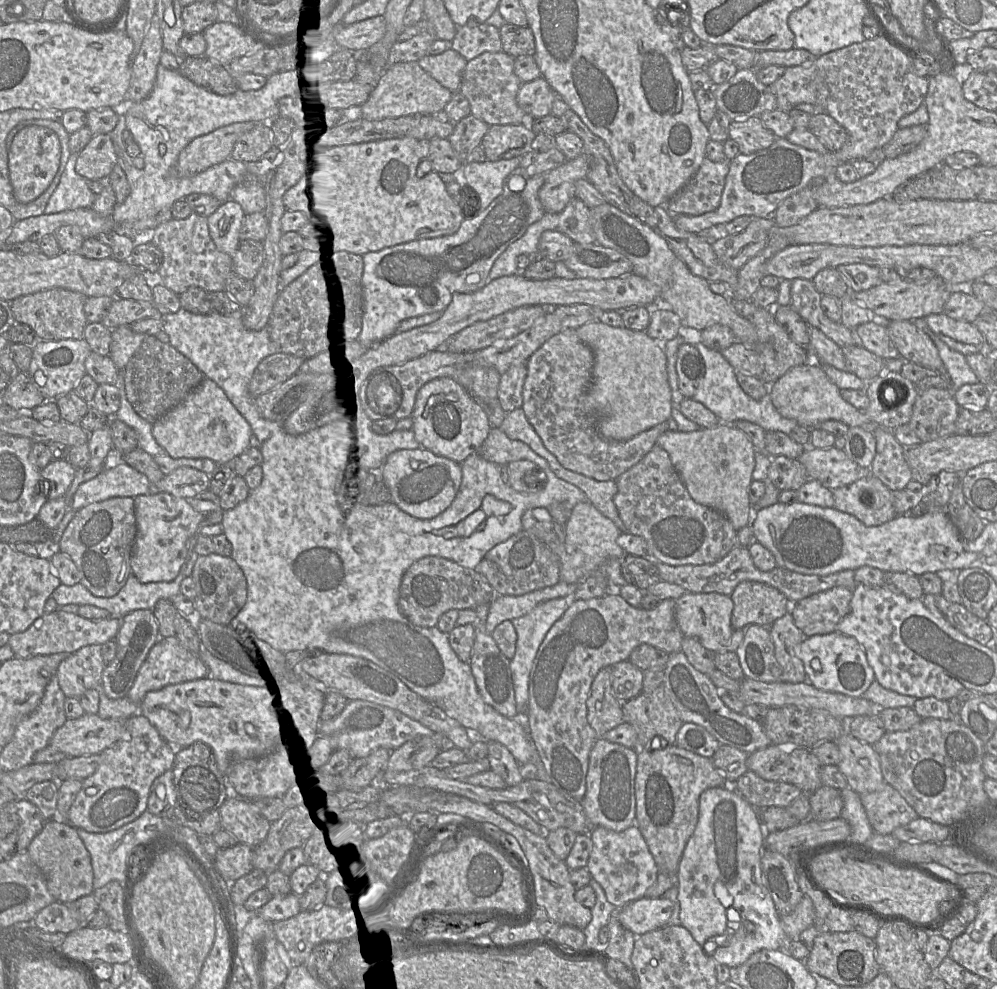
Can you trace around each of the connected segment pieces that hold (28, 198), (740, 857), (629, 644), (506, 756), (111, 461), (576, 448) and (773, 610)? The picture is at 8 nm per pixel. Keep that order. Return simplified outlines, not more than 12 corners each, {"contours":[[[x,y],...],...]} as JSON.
{"contours":[[[24,127],[8,151],[16,200],[29,203],[53,181],[57,134]],[[699,797],[680,925],[732,970],[787,940],[763,883],[759,810]],[[674,599],[574,600],[540,645],[524,724],[550,783],[585,796],[586,702],[641,644],[680,651]],[[487,741],[490,769],[507,787],[524,779],[520,765],[502,744]],[[113,448],[104,470],[82,483],[71,508],[149,494],[150,481]],[[575,329],[530,356],[521,408],[568,470],[616,480],[668,430],[599,433]],[[740,582],[730,597],[731,624],[770,627],[790,612],[781,591]]]}

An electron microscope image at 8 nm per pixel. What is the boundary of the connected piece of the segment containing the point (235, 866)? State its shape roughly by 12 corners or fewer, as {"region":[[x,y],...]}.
{"region":[[237,843],[213,858],[234,882],[252,871],[253,848]]}

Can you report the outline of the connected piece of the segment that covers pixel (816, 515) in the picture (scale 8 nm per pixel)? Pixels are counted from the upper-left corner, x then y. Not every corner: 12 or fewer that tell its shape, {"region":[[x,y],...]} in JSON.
{"region":[[777,502],[754,540],[777,566],[944,576],[978,557],[942,508],[866,526]]}

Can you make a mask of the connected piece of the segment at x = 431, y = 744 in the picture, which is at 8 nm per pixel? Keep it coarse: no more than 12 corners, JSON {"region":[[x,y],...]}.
{"region":[[440,733],[416,737],[391,751],[387,770],[429,766],[455,746]]}

